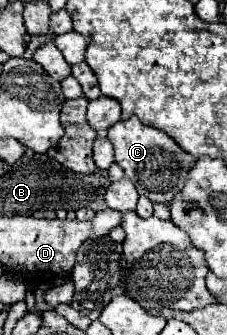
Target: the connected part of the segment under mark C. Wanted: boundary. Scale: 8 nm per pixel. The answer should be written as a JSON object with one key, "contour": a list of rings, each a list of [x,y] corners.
{"contour":[[[138,117],[118,121],[108,129],[108,139],[114,145],[116,163],[124,169],[124,177],[130,179],[140,195],[146,195],[152,201],[153,215],[161,220],[170,219],[170,203],[184,189],[188,181],[188,171],[194,167],[194,157],[186,153],[172,137],[160,129],[146,127]]]}

